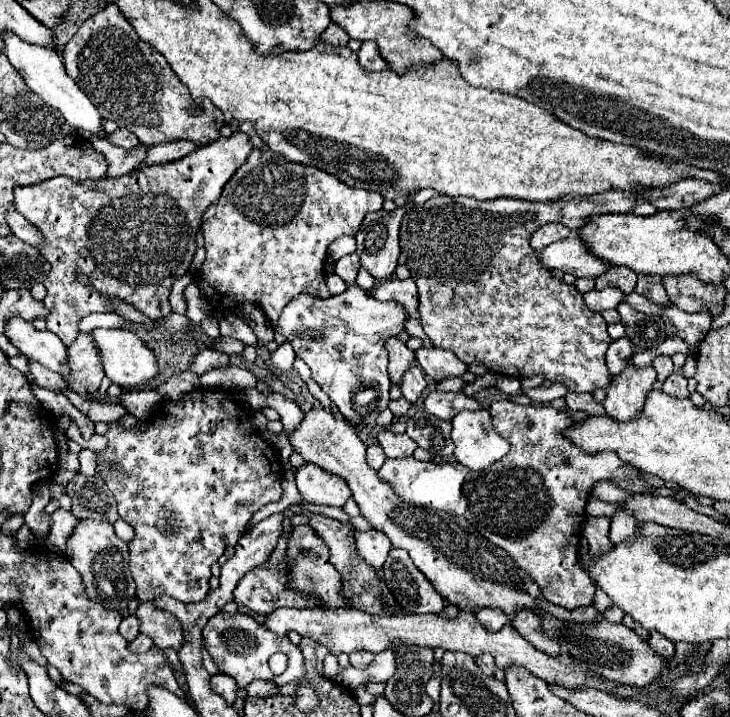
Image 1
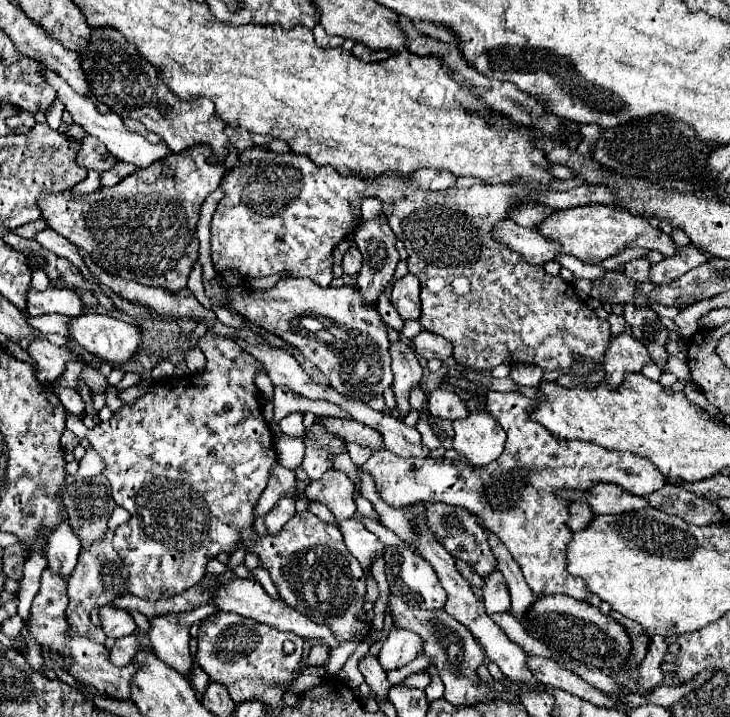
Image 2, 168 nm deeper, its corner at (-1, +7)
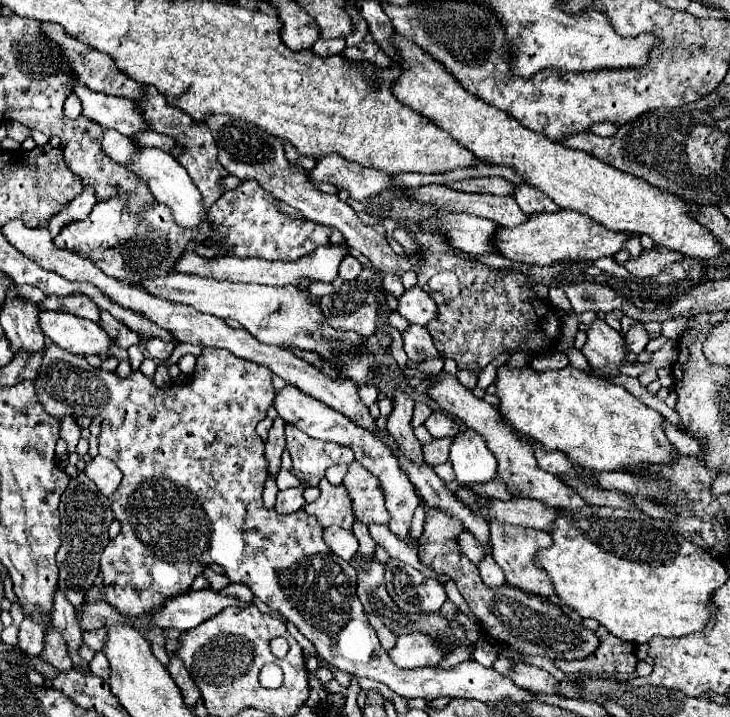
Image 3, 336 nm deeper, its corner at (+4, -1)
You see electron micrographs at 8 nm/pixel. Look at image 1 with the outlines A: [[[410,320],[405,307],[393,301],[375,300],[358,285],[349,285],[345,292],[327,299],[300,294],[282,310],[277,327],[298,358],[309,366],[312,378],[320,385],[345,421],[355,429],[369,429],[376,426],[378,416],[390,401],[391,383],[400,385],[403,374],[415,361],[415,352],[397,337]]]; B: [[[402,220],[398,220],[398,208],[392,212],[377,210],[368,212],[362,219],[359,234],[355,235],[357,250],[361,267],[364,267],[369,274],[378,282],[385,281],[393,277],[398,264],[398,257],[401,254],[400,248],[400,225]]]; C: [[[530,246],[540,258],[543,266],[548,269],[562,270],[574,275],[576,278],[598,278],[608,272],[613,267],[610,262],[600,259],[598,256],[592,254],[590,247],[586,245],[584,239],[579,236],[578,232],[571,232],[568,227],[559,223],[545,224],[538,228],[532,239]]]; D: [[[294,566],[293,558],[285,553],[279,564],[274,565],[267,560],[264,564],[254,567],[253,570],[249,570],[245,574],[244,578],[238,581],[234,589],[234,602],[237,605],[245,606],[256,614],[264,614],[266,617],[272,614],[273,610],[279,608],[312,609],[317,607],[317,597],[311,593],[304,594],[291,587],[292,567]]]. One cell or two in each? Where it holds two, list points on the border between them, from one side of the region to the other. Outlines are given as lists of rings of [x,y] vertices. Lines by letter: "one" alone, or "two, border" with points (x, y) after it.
A: two, border (396, 336), (390, 336), (384, 343), (388, 358), (386, 368), (391, 382)
B: one
C: two, border (572, 232), (564, 238), (553, 241), (538, 253)
D: one

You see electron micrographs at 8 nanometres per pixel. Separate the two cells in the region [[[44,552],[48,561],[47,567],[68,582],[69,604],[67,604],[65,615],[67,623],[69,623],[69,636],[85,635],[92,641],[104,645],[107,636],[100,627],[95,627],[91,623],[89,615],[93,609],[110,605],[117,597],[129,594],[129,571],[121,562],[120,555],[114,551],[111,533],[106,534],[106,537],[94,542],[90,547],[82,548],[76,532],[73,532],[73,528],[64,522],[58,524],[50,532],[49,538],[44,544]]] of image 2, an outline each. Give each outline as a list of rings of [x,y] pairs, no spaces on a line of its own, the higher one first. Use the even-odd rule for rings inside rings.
[[[66,522],[58,524],[50,532],[49,538],[44,544],[47,567],[68,582],[77,565],[81,550],[80,539],[76,532],[73,532],[73,528],[69,527]]]
[[[111,533],[100,539],[88,548],[82,548],[80,551],[78,562],[74,567],[73,573],[70,575],[67,594],[69,604],[65,615],[67,623],[69,623],[69,636],[85,635],[92,641],[99,642],[101,645],[105,643],[107,636],[100,627],[95,627],[91,623],[91,611],[93,609],[110,605],[117,597],[129,594],[129,571],[125,564],[121,562],[120,555],[117,555],[112,545]]]

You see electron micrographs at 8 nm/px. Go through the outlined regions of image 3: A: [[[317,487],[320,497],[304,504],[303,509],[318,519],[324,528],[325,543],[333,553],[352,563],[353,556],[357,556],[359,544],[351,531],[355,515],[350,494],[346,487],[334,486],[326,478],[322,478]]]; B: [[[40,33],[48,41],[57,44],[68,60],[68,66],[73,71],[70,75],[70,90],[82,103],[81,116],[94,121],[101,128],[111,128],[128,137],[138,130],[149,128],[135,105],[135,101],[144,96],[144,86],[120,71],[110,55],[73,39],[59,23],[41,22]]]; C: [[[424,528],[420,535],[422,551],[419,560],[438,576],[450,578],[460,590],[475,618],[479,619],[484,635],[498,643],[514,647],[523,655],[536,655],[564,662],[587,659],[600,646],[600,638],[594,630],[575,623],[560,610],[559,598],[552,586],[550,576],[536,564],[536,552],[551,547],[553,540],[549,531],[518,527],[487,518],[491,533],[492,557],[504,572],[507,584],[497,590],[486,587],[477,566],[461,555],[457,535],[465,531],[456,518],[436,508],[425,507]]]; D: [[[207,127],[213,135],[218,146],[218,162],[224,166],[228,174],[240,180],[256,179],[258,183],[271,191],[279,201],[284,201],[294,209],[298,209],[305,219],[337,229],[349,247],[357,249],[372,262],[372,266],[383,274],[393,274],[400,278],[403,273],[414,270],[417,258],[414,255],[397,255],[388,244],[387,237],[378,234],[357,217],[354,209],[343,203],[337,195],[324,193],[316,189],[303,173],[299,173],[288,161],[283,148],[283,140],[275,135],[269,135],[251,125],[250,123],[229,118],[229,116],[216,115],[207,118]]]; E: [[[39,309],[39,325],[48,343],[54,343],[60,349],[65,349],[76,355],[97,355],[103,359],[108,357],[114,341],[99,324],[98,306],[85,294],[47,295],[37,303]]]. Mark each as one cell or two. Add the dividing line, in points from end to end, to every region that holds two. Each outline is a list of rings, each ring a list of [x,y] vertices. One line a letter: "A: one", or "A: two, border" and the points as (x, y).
A: two, border (324, 528), (336, 525), (350, 530)
B: two, border (72, 75), (93, 90), (118, 95), (134, 101)
C: two, border (507, 584), (527, 592), (533, 592), (558, 604)
D: one
E: two, border (39, 311), (62, 310), (88, 318), (98, 324)

